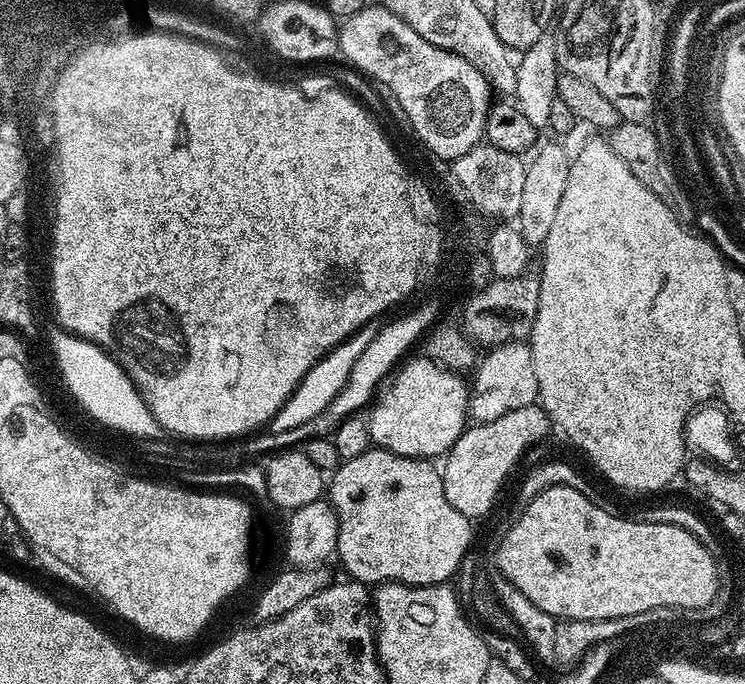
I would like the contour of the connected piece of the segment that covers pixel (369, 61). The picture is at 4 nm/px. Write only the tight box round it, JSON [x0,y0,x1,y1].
[339,6,494,161]

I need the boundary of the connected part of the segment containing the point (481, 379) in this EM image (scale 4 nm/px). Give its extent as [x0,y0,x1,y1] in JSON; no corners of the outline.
[468,341,539,424]

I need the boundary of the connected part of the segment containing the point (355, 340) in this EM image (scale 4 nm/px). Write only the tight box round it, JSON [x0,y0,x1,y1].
[267,319,378,434]

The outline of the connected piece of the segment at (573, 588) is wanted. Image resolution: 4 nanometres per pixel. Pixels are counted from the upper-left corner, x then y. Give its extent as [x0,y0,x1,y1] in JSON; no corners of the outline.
[496,485,716,621]

